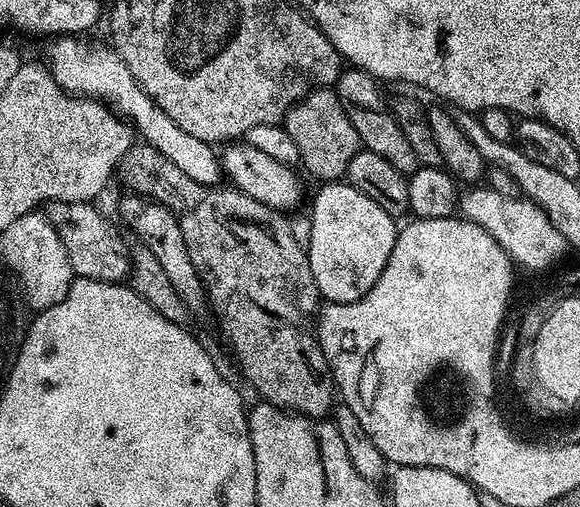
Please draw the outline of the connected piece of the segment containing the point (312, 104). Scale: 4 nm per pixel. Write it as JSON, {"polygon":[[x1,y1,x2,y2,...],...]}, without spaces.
{"polygon":[[333,87,315,88,305,98,298,101,286,114,284,127,288,134,292,134,292,142,296,142,296,150,301,167,306,167,307,177,315,176,318,182,338,182,345,177,348,162,356,158,362,148,362,139,356,134,356,126,348,122,348,114,344,114,344,106,340,106,340,98]]}

